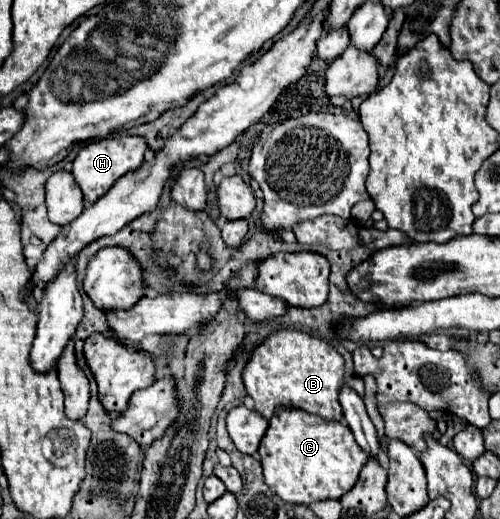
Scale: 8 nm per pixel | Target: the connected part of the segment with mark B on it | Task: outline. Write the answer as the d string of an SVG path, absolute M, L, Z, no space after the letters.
M294 330L274 332L264 340L264 344L260 344L252 352L242 372L242 380L248 396L252 396L256 402L256 412L260 412L266 420L272 418L276 406L300 408L324 420L334 420L334 422L342 420L338 394L340 388L346 384L344 358L336 352L334 346L330 346L320 338Z

